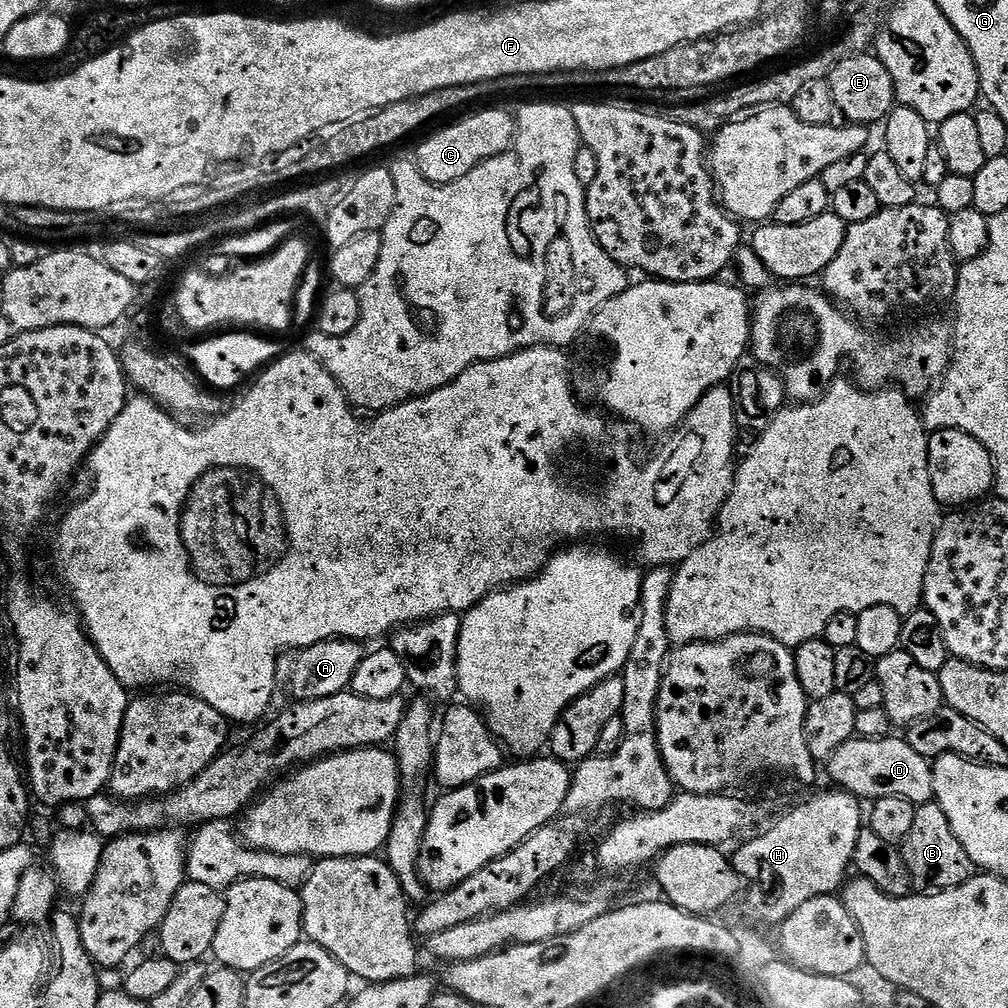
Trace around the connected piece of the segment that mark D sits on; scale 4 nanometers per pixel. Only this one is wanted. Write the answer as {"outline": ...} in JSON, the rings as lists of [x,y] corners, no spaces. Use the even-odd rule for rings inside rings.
{"outline":[[[893,734],[877,740],[856,736],[842,742],[842,746],[838,746],[838,750],[834,750],[832,757],[826,761],[828,776],[836,783],[833,785],[864,802],[893,796],[906,798],[906,802],[914,802],[918,806],[933,803],[933,761],[918,754],[907,739],[900,737],[899,740],[898,736]]]}

